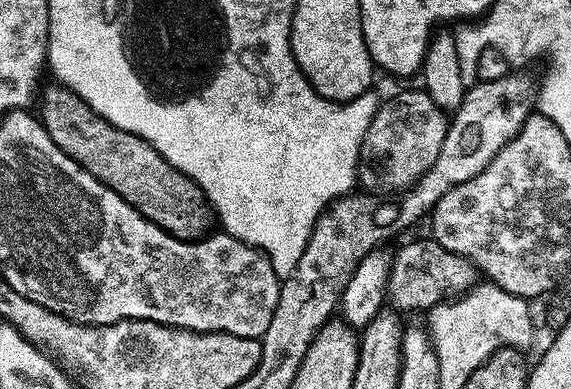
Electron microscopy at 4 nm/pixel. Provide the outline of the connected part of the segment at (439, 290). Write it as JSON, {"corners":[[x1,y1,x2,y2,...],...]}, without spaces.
{"corners":[[431,238,425,240,422,244,408,244,400,253,395,253,387,295,397,309,424,307,431,310,477,287,476,265,458,254,452,254]]}

